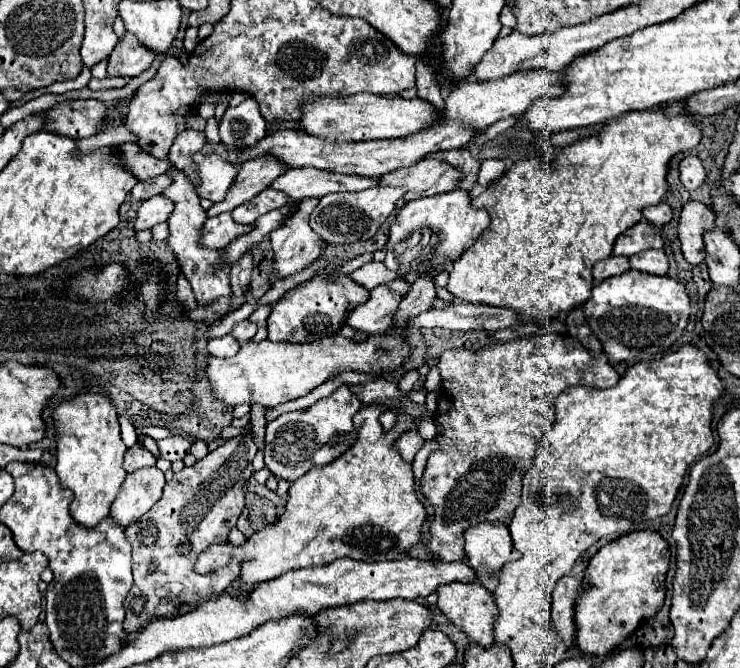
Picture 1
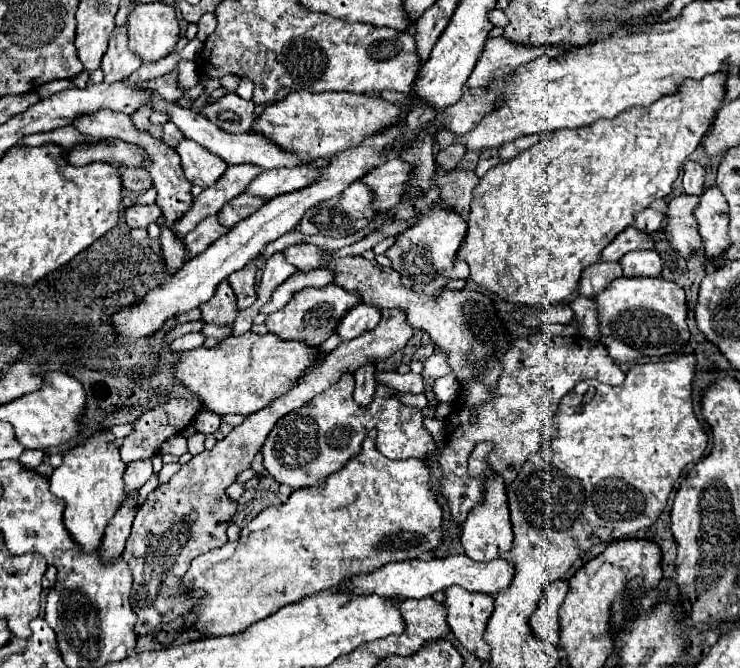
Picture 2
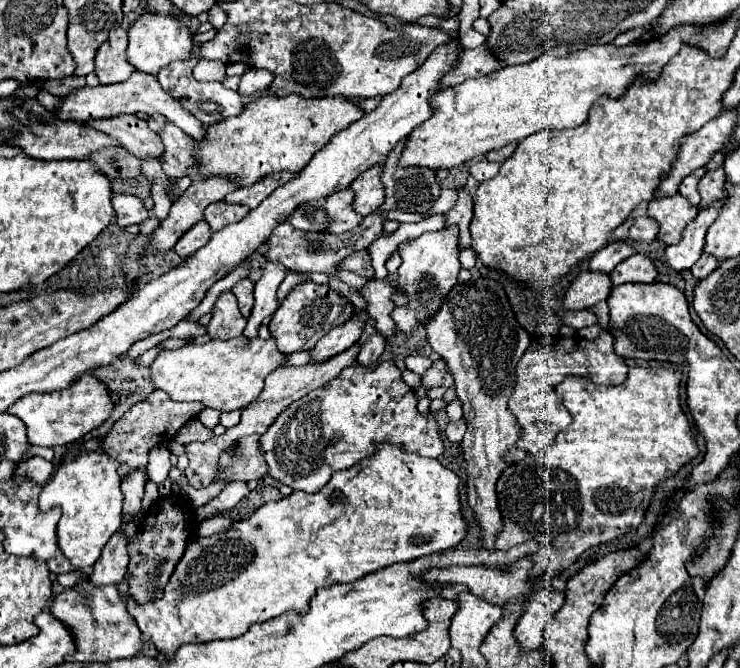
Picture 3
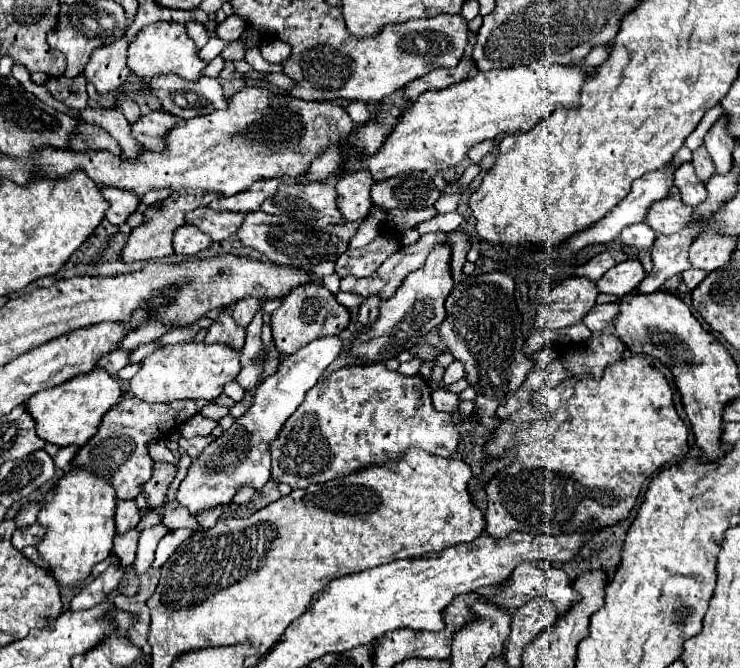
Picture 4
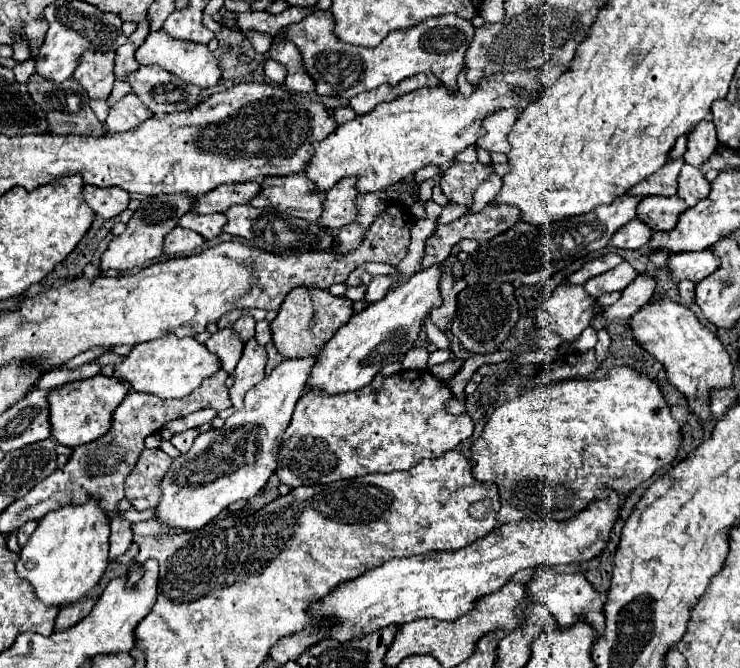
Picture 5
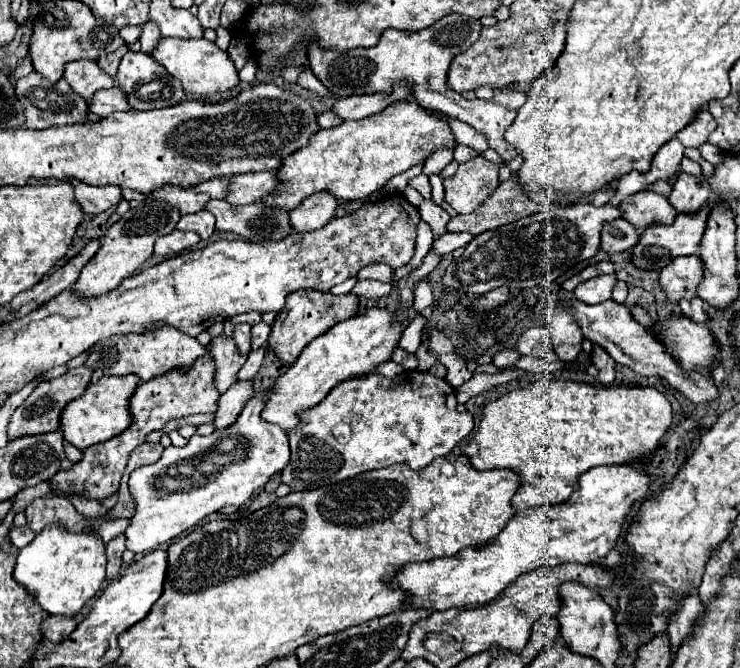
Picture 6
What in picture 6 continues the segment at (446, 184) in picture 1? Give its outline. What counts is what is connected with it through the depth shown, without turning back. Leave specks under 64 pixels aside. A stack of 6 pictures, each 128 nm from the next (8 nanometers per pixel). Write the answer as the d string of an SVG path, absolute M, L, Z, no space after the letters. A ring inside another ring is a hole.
M316 192L300 202L296 210L290 212L290 224L292 230L304 232L304 230L318 230L324 224L328 224L334 218L338 200L328 192Z

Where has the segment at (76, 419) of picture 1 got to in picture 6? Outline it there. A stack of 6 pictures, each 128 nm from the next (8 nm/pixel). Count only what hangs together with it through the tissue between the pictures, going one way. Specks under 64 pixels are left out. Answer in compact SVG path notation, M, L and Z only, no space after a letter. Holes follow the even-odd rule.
M56 524L44 528L32 544L20 550L14 566L14 580L34 596L36 604L50 616L74 618L80 608L100 590L106 576L104 542L92 532L72 534Z

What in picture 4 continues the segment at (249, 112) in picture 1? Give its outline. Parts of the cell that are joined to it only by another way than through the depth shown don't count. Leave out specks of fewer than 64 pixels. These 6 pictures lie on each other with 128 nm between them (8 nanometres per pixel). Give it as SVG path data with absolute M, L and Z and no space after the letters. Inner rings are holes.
M160 74L150 80L150 88L162 108L176 118L188 120L210 114L216 108L226 108L226 96L216 78L188 82L176 74Z

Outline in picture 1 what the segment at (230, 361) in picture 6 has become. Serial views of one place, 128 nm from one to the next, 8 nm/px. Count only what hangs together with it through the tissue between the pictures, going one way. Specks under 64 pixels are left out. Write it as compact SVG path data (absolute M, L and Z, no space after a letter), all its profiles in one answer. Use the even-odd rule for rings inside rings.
M176 166L168 168L166 174L172 176L172 184L162 194L168 196L174 202L172 216L168 216L168 246L176 254L176 260L180 264L180 270L190 280L198 304L200 306L208 306L216 298L230 296L232 294L230 292L230 282L228 282L230 268L214 268L214 264L224 258L224 252L222 250L208 250L208 248L202 248L198 244L200 228L206 222L206 210L200 206L200 198L196 194L192 182L188 182L188 176L184 176L184 172L180 172Z

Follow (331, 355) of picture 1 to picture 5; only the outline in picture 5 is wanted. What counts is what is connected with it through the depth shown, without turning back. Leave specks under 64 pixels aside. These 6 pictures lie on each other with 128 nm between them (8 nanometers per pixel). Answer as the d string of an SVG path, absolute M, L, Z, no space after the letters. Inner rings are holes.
M168 332L168 336L156 338L152 342L136 344L128 352L128 356L124 356L122 362L116 362L112 366L114 376L128 380L134 390L154 394L160 398L182 398L190 394L194 388L198 388L204 378L220 370L218 358L212 352L208 352L204 344L196 342L190 336L178 338L174 332Z

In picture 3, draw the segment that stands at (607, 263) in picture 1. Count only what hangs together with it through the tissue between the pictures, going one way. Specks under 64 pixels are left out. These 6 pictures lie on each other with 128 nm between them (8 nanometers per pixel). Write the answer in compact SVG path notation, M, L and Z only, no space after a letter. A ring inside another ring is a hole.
M580 272L576 280L568 286L562 302L564 312L592 308L600 300L606 300L612 290L612 282L608 274L602 272Z

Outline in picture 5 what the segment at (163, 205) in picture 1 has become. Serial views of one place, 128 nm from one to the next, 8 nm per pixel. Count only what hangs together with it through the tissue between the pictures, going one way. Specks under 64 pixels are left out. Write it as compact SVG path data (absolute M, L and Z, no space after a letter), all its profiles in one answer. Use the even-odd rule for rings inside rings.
M84 186L84 202L102 218L116 218L122 210L128 208L130 196L122 188L96 188Z

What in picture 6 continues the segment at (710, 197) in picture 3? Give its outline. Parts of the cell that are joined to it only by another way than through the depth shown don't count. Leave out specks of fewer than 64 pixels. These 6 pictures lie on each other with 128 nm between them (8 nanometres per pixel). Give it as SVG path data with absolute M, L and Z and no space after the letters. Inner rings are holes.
M704 108L704 112L700 112L700 116L696 116L696 120L692 124L688 124L688 128L678 132L678 140L684 146L690 148L698 148L700 144L704 144L708 140L708 134L716 128L716 122L712 118L712 114Z

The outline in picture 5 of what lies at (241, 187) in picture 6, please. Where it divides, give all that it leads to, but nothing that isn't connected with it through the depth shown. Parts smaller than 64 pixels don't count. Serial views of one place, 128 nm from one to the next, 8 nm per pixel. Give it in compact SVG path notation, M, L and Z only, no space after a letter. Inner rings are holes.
M292 174L292 176L266 176L262 180L264 188L260 188L260 196L256 196L256 200L252 200L252 206L256 208L276 208L280 212L298 216L298 218L306 218L310 222L316 222L320 212L322 212L322 200L324 200L324 192L314 192L314 184L304 176L304 174Z

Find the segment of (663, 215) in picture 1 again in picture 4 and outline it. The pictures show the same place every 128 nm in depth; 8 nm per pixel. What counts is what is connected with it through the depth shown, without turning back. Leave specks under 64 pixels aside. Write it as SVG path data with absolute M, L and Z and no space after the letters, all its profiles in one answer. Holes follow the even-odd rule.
M644 222L632 224L632 226L624 228L624 232L620 234L622 244L634 246L634 248L650 248L654 244L654 238L656 238L654 230Z

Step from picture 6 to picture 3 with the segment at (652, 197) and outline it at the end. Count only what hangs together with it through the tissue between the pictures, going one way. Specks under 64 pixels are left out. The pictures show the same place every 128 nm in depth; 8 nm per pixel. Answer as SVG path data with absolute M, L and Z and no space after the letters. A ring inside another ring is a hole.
M680 194L654 198L648 202L648 216L658 222L660 234L658 238L664 244L676 244L686 228L686 224L696 216L698 208L690 206L688 200Z

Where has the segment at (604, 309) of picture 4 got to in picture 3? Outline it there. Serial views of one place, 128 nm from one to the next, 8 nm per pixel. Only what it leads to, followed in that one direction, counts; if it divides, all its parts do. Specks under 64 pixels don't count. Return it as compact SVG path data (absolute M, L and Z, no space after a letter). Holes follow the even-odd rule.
M584 310L584 312L564 312L562 322L574 330L580 330L596 324L598 320L596 320L596 314L592 314L592 310Z

